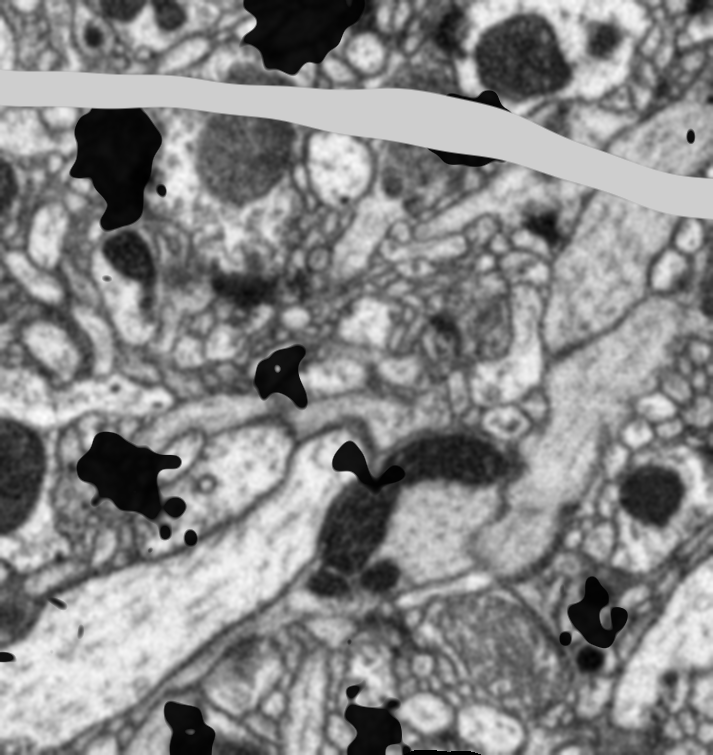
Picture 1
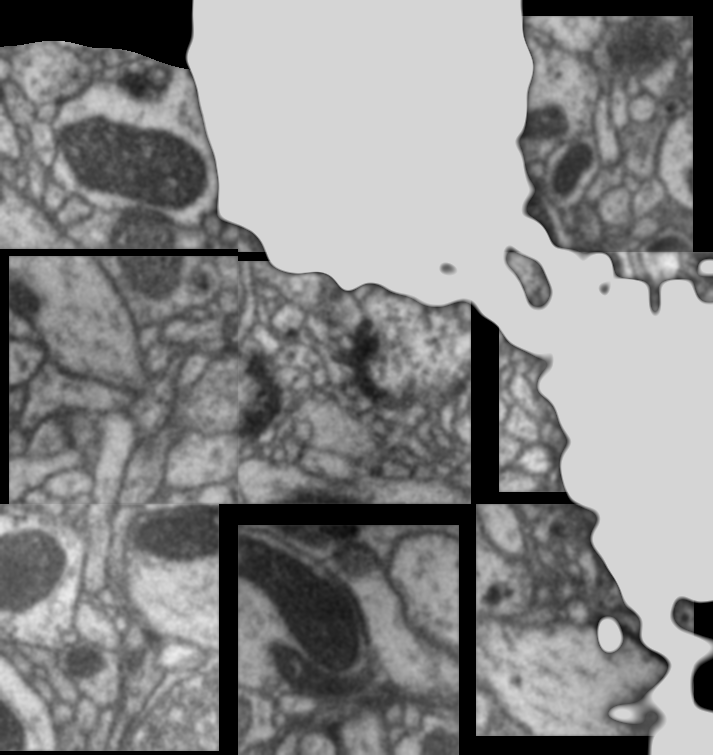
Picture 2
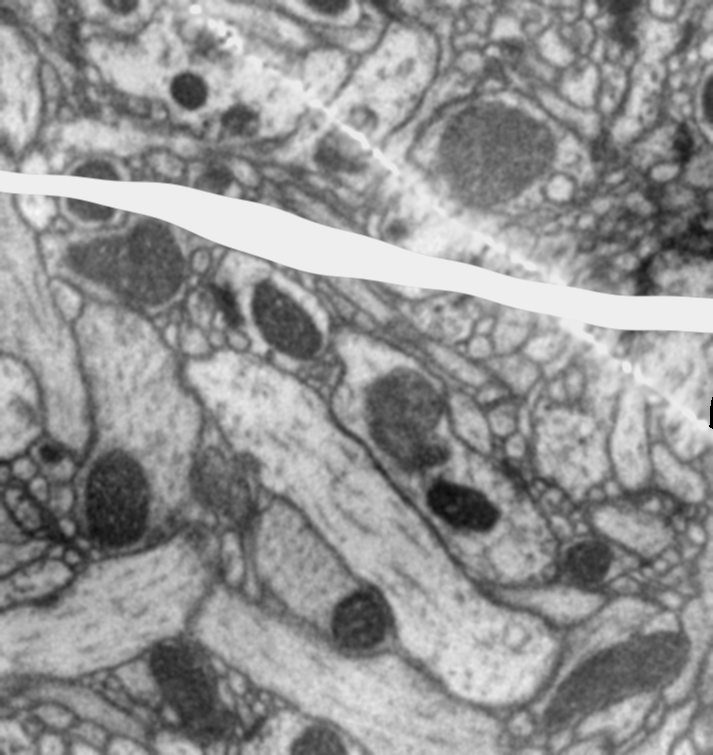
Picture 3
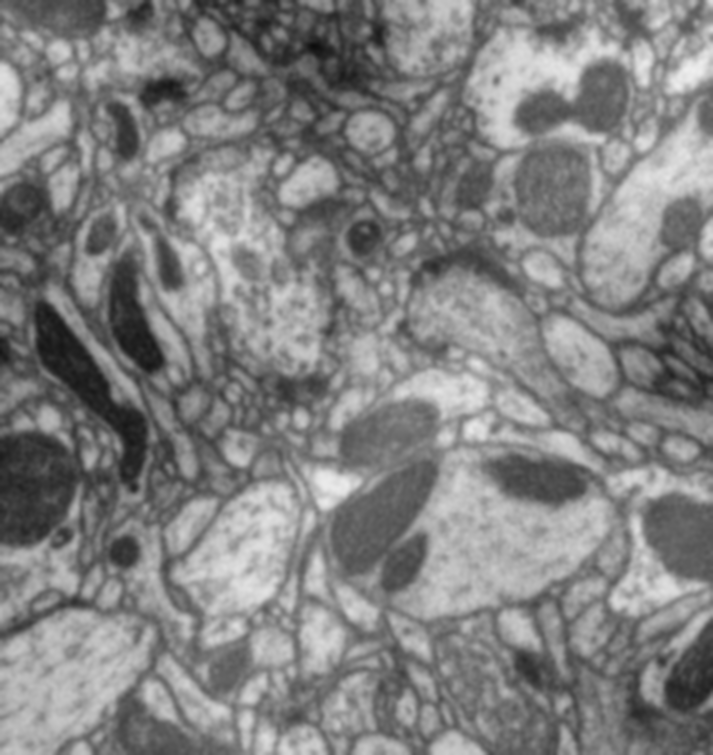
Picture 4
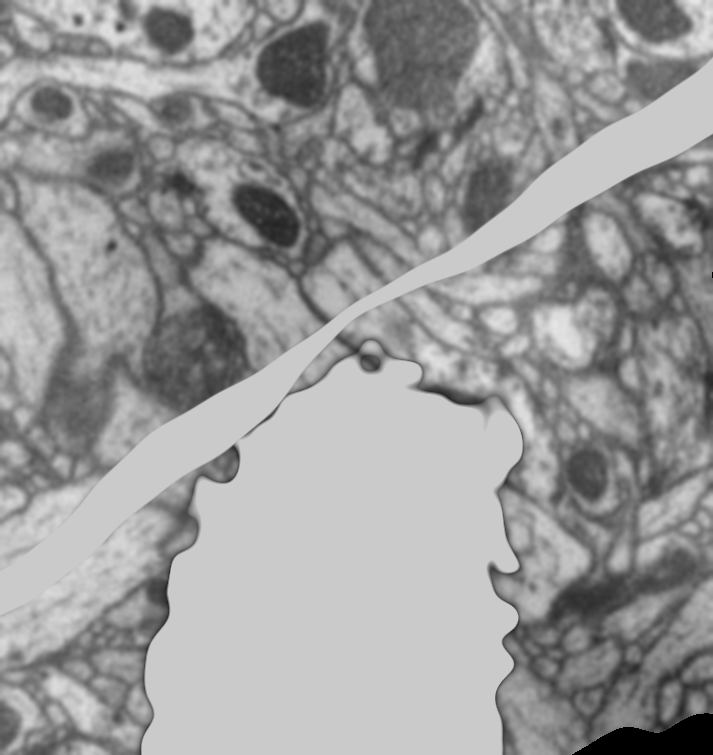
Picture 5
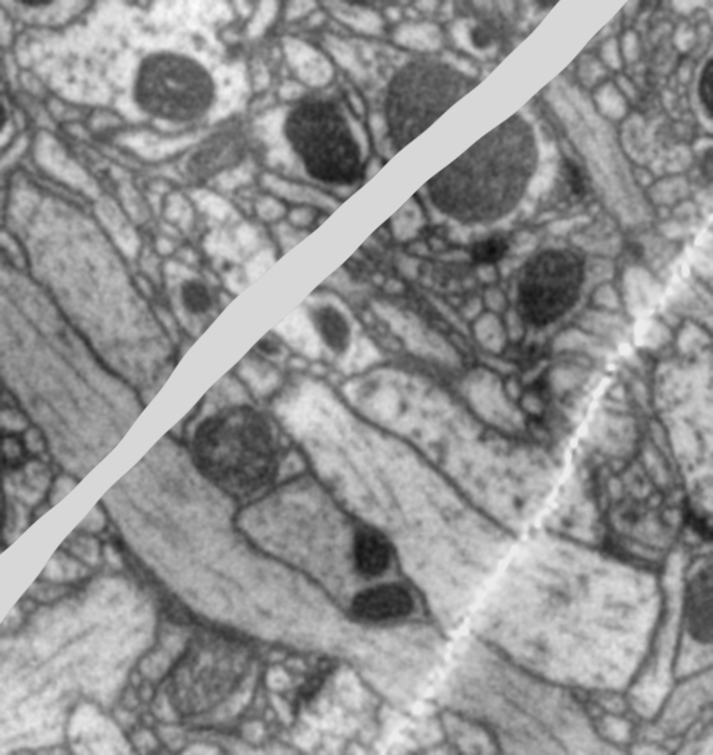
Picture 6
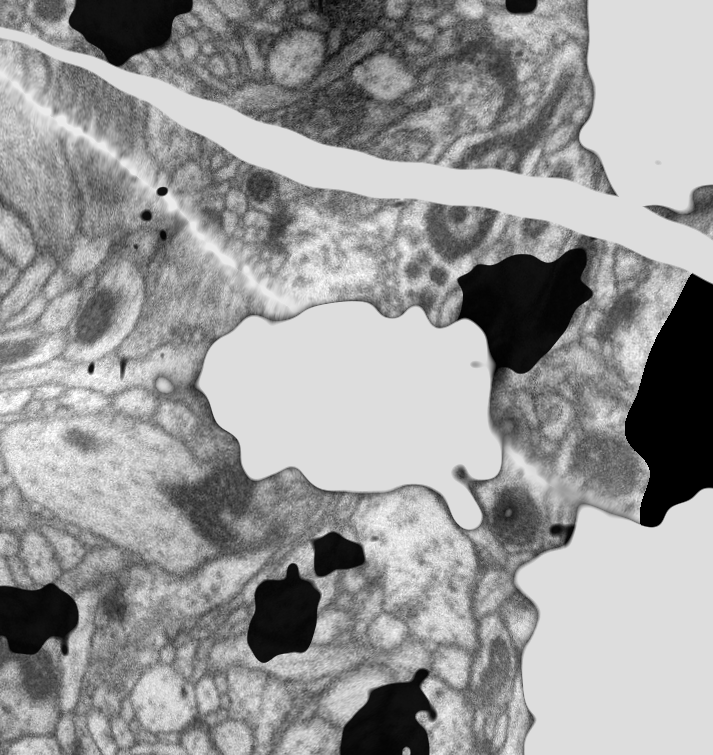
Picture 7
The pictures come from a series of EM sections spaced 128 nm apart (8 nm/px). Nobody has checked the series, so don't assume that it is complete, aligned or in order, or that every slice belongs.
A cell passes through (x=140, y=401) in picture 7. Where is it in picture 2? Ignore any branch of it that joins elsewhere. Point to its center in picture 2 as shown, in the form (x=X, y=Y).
(x=193, y=461)

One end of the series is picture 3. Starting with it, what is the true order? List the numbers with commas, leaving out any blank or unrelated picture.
3, 5, 6, 1, 2, 4, 7

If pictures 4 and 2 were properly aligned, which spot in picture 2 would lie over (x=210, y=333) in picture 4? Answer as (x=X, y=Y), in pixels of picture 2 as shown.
(x=510, y=358)

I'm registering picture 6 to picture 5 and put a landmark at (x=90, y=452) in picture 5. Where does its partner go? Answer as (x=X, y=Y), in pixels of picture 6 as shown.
(x=141, y=521)

